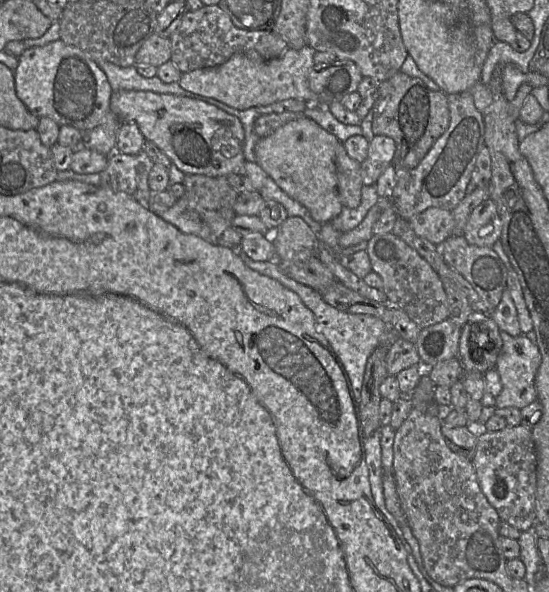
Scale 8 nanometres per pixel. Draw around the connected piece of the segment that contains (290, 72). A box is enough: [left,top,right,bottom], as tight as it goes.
[178,44,362,126]

